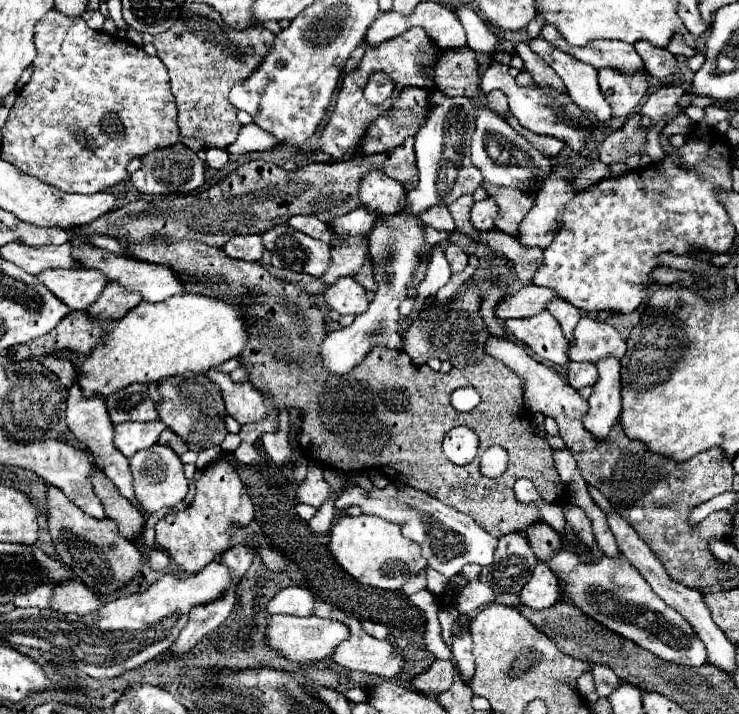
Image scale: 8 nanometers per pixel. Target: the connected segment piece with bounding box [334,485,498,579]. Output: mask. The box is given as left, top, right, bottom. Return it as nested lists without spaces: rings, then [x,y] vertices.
[[[388,485],[384,489],[372,489],[370,493],[362,491],[362,487],[346,487],[334,505],[340,511],[350,505],[358,505],[362,513],[370,513],[394,523],[402,523],[404,537],[416,541],[422,547],[422,555],[428,561],[428,565],[440,571],[448,579],[460,573],[460,569],[468,563],[478,563],[482,567],[490,565],[498,545],[498,539],[492,537],[484,527],[480,527],[470,515],[458,513],[456,509],[450,509],[442,501],[432,499],[430,495],[406,485],[404,487]]]

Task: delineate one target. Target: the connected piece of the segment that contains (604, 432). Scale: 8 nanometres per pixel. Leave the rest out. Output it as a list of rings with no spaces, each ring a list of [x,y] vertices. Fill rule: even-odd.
[[[614,357],[602,359],[596,363],[598,367],[598,383],[592,387],[592,395],[588,399],[588,411],[582,417],[586,431],[590,431],[596,439],[608,439],[614,423],[622,413],[620,399],[620,361]]]

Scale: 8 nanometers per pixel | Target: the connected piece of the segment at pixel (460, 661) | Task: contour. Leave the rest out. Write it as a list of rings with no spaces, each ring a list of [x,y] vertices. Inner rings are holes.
[[[464,629],[460,637],[454,637],[452,645],[452,655],[456,659],[456,665],[460,669],[460,675],[464,683],[470,687],[472,675],[474,675],[474,657],[472,657],[472,639],[470,639],[470,629]]]

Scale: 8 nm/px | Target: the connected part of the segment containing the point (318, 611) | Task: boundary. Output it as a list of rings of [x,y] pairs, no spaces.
[[[314,593],[314,615],[316,617],[330,617],[330,619],[338,619],[342,623],[346,623],[346,627],[350,627],[350,637],[346,641],[342,641],[334,651],[332,651],[332,661],[342,665],[344,669],[350,669],[350,671],[362,671],[362,673],[372,673],[372,675],[380,675],[380,677],[386,677],[386,679],[394,679],[400,675],[402,671],[402,665],[404,665],[404,659],[402,655],[396,653],[396,649],[388,643],[388,641],[380,641],[380,639],[374,639],[370,635],[366,635],[360,627],[360,621],[354,617],[354,615],[348,615],[336,607],[332,607],[328,601],[320,599],[316,593]]]

